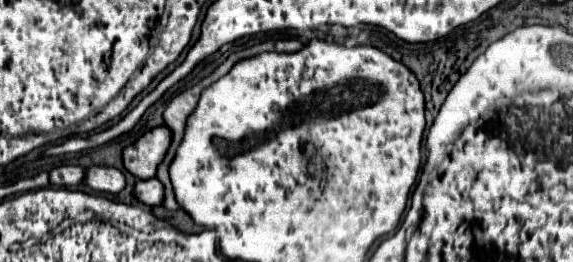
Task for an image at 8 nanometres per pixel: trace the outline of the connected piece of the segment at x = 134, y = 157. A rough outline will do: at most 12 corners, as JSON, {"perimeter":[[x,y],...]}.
{"perimeter":[[158,126],[122,154],[140,180],[156,176],[172,132]]}

